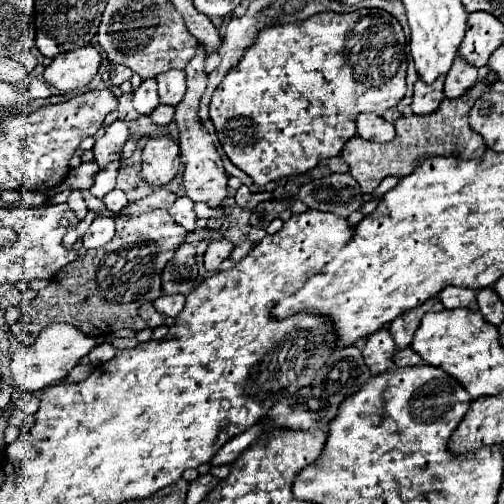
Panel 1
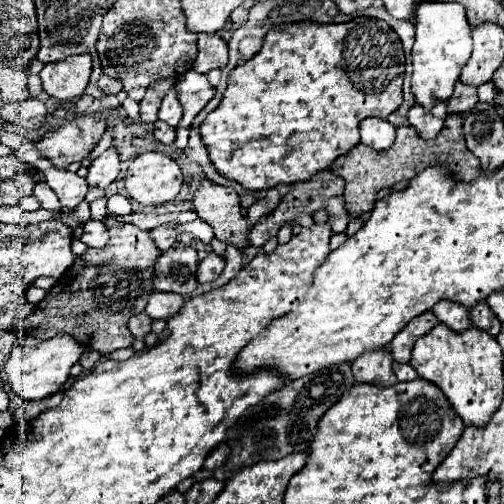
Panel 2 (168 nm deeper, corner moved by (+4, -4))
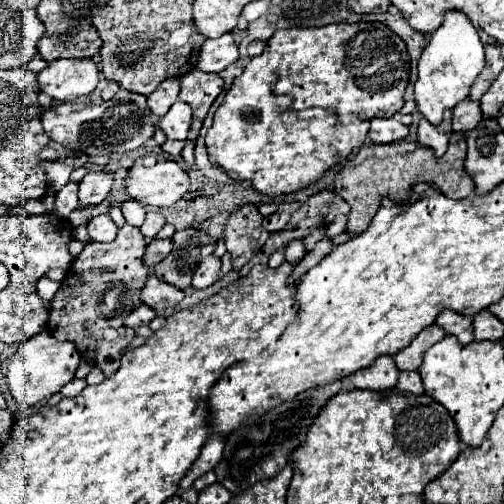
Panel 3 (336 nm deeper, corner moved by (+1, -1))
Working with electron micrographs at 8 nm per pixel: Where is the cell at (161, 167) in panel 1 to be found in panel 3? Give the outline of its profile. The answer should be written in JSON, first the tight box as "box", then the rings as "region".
{"box":[127,153,189,206],"region":[[[148,153],[129,168],[127,194],[147,206],[173,206],[189,190],[189,174],[175,162]]]}

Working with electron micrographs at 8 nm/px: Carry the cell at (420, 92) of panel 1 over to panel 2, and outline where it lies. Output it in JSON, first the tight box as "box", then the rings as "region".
{"box":[408,103,446,139],"region":[[[436,103],[432,111],[424,111],[420,105],[414,105],[408,113],[408,123],[418,131],[422,139],[434,139],[446,121],[446,103]]]}

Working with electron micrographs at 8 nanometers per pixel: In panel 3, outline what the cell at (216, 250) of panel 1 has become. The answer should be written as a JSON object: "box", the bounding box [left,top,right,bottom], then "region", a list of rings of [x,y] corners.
{"box":[191,256,221,288],"region":[[[209,256],[195,270],[191,286],[193,288],[207,288],[219,280],[219,274],[221,274],[221,260],[217,256]]]}

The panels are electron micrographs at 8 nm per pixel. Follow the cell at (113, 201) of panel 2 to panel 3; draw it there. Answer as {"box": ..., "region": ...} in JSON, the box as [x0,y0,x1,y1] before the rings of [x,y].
{"box":[121,200,145,226],"region":[[[125,200],[121,204],[121,210],[123,210],[123,216],[125,216],[125,220],[129,224],[133,224],[133,226],[141,226],[143,224],[143,220],[145,220],[145,208],[139,202]]]}

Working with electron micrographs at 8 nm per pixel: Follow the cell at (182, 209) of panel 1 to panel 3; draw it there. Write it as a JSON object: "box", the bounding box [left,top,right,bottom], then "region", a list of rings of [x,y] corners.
{"box":[145,238,173,266],"region":[[[153,238],[147,246],[145,252],[145,264],[147,266],[155,266],[157,262],[161,262],[173,248],[173,240],[171,238]]]}

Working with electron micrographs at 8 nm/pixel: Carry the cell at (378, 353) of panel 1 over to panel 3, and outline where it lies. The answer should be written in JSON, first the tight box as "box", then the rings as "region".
{"box":[351,356,399,390],"region":[[[379,356],[379,360],[375,360],[375,364],[371,364],[371,368],[361,368],[359,372],[355,372],[351,376],[351,382],[355,384],[355,388],[361,390],[389,390],[397,384],[397,376],[399,376],[399,368],[395,366],[391,356]]]}

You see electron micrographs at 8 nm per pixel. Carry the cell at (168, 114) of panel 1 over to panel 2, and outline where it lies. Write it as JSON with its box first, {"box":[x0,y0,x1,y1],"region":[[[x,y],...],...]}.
{"box":[154,121,176,145],"region":[[[156,121],[154,135],[160,143],[166,143],[166,145],[172,145],[174,139],[176,139],[176,131],[172,131],[172,127],[168,127],[166,123],[160,123],[160,121]]]}

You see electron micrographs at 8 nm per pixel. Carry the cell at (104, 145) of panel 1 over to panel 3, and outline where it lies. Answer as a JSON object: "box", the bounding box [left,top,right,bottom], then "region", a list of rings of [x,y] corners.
{"box":[79,172,113,206],"region":[[[89,172],[81,184],[79,184],[79,204],[89,206],[89,204],[101,204],[113,184],[113,174],[111,172]]]}

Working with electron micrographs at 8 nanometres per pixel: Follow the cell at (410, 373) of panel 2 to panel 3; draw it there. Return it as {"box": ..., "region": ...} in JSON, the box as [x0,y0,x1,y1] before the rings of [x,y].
{"box":[397,372,423,394],"region":[[[399,372],[397,388],[405,390],[405,392],[413,392],[413,394],[423,394],[421,376],[417,372]]]}

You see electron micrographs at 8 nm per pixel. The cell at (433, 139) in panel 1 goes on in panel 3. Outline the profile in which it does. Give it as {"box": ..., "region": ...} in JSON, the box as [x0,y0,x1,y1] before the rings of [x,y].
{"box":[335,132,475,234],"region":[[[453,132],[447,152],[437,158],[433,148],[425,148],[417,142],[391,142],[391,144],[373,144],[359,148],[357,154],[351,154],[345,166],[335,174],[335,192],[349,202],[351,212],[347,220],[347,232],[361,234],[373,220],[381,200],[387,196],[395,202],[403,202],[411,194],[411,186],[419,182],[431,182],[449,198],[467,198],[475,192],[475,182],[465,170],[465,134]]]}

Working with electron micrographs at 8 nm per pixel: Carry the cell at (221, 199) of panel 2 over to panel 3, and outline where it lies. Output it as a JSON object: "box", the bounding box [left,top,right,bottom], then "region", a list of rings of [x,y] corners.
{"box":[223,204,267,268],"region":[[[253,204],[237,206],[223,228],[223,240],[227,244],[227,252],[233,258],[233,268],[241,268],[251,260],[251,256],[263,246],[267,240],[267,230],[259,228],[263,216],[257,212]]]}

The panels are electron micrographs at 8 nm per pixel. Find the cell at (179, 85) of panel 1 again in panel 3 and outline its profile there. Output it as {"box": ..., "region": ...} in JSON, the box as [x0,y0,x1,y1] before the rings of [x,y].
{"box":[159,100,191,140],"region":[[[177,100],[169,112],[159,120],[159,128],[167,134],[167,138],[185,140],[191,126],[191,106]]]}

